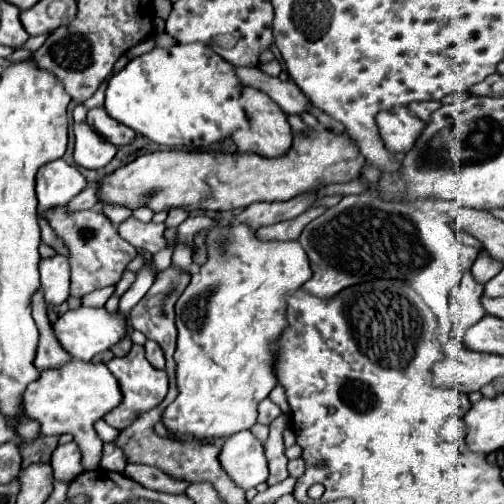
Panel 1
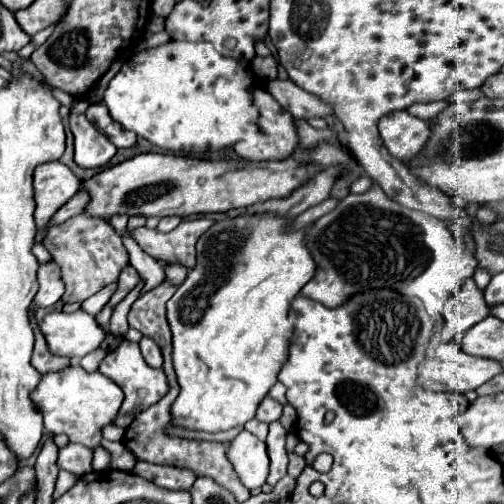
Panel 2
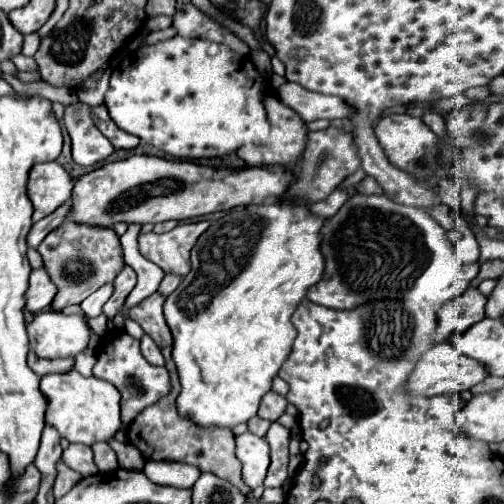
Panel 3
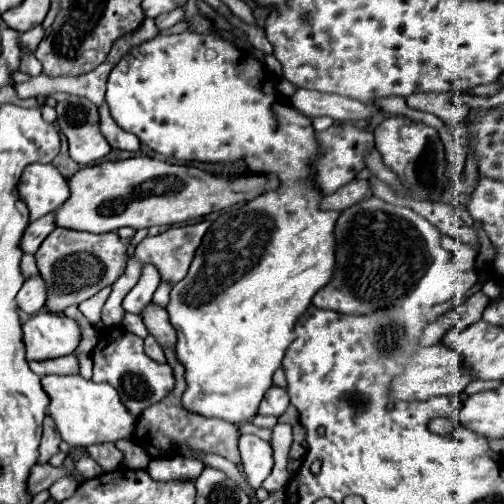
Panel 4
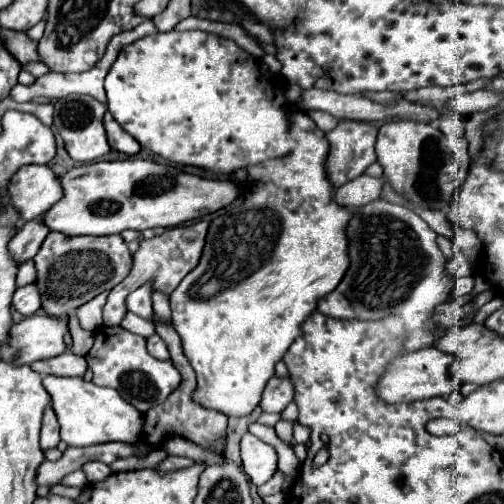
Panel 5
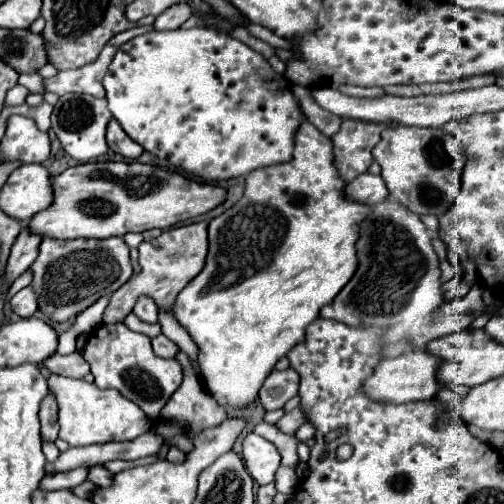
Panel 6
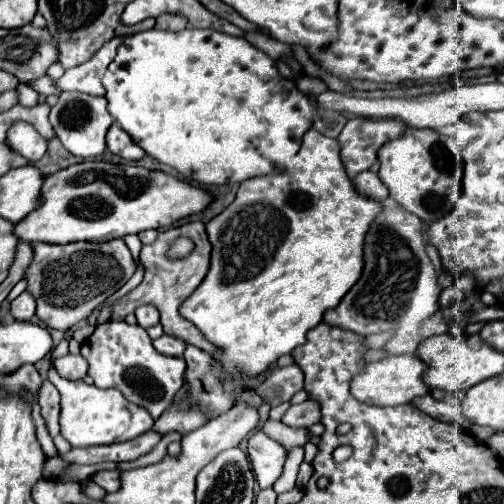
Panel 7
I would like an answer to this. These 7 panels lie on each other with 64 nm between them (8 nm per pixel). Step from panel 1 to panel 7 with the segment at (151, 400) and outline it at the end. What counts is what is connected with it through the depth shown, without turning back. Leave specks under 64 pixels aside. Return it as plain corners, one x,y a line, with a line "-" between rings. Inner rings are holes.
110,320
106,324
98,324
94,334
82,344
80,354
90,364
90,376
98,388
116,388
124,394
126,400
146,408
152,418
158,418
166,408
172,406
174,396
184,384
186,362
182,358
172,358
160,354
148,336
148,332
134,324
126,324
124,320

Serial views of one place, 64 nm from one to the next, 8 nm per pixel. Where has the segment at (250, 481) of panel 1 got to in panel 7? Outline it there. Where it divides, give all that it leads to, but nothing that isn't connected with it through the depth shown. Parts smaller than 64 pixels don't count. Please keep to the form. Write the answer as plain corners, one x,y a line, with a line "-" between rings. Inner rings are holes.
258,430
248,440
248,456
260,488
272,488
274,482
282,476
286,448

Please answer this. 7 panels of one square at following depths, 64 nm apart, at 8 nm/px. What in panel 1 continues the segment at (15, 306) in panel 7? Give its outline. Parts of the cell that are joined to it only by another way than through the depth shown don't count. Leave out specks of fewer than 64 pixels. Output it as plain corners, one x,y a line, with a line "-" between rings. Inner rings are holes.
56,254
48,260
40,260
40,280
42,280
42,294
46,304
62,304
68,298
70,276
68,276
68,262
62,254

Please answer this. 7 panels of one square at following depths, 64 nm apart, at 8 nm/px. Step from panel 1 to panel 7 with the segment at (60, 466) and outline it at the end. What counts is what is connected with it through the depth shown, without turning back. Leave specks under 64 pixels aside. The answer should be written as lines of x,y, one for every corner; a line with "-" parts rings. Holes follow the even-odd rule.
100,470
92,478
98,486
102,486
106,492
118,492
120,490
120,472
118,470

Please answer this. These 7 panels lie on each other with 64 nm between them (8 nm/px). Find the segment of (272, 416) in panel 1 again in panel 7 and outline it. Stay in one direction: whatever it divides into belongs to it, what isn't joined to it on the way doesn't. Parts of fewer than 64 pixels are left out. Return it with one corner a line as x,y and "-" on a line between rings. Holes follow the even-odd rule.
290,364
284,368
276,368
262,388
256,390
270,406
278,406
282,402
288,402
298,390
304,386
304,374
298,368
298,364

